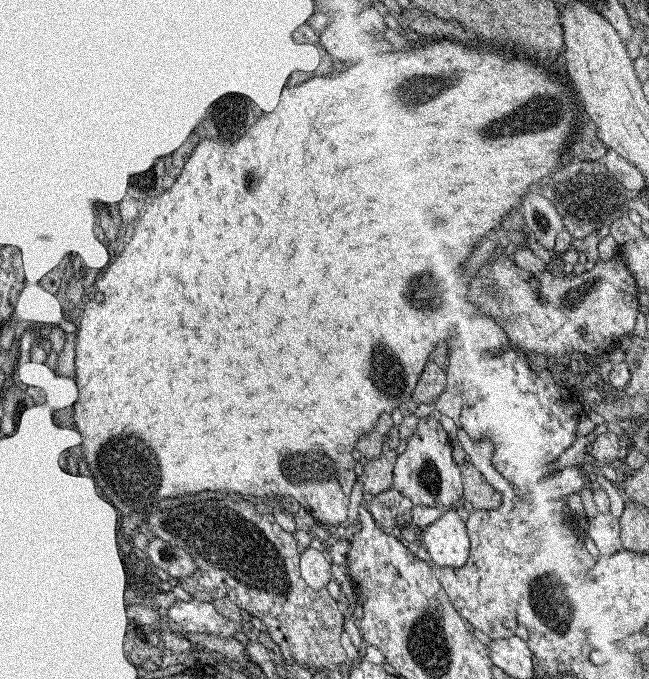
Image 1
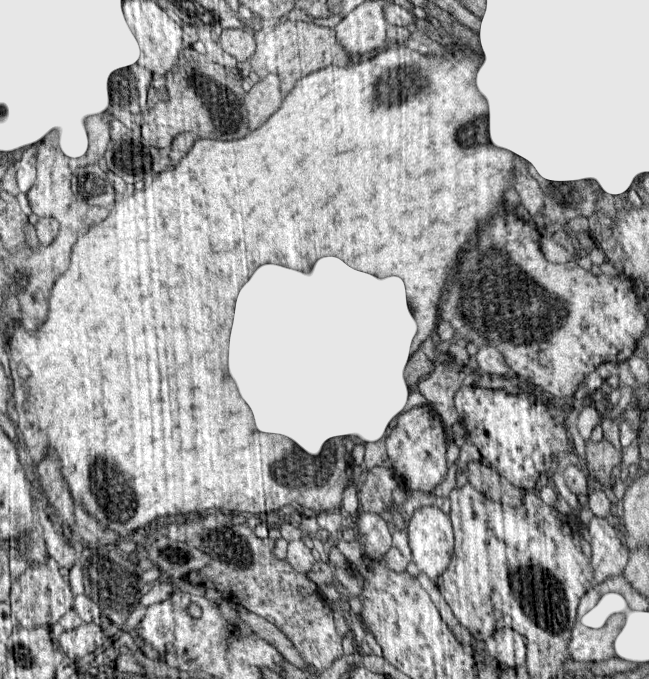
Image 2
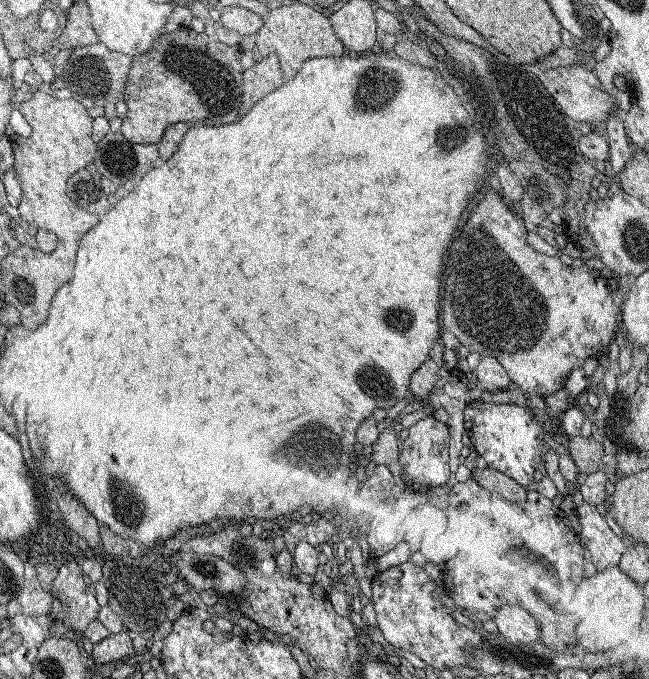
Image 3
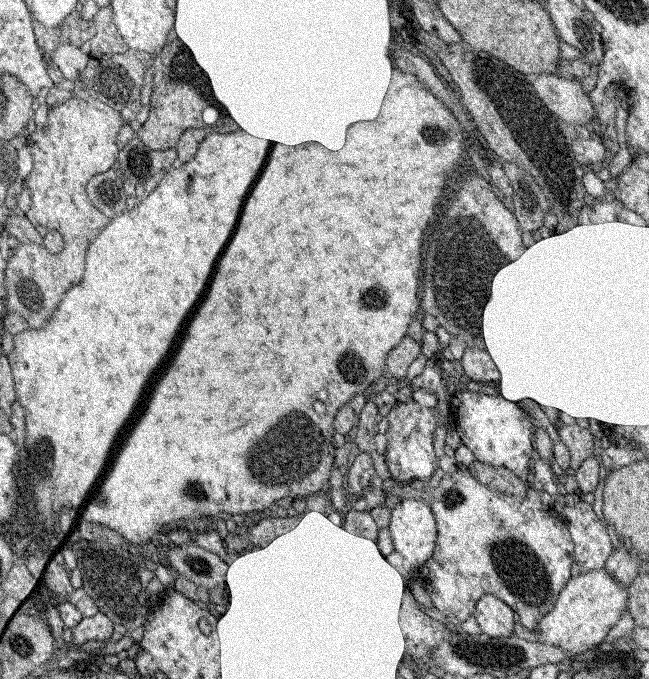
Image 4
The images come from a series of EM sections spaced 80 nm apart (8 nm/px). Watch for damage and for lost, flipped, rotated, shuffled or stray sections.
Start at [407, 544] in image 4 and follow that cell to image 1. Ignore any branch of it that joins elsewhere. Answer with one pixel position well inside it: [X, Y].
[447, 541]

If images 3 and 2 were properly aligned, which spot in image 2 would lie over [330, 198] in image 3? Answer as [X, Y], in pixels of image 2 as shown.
[338, 202]

